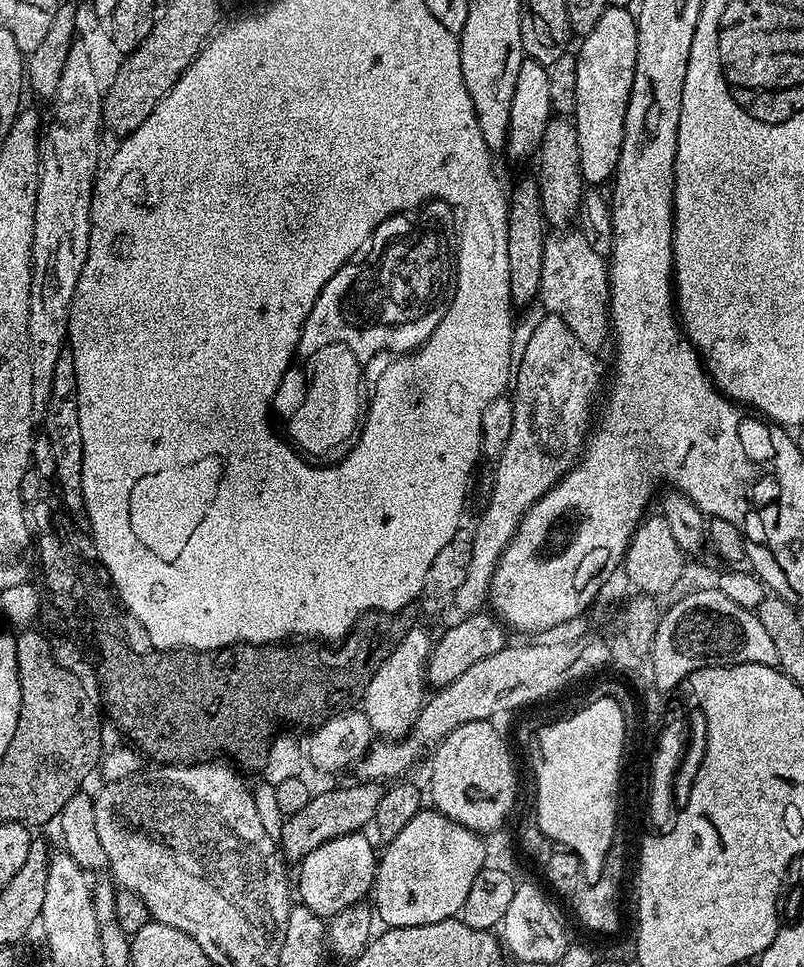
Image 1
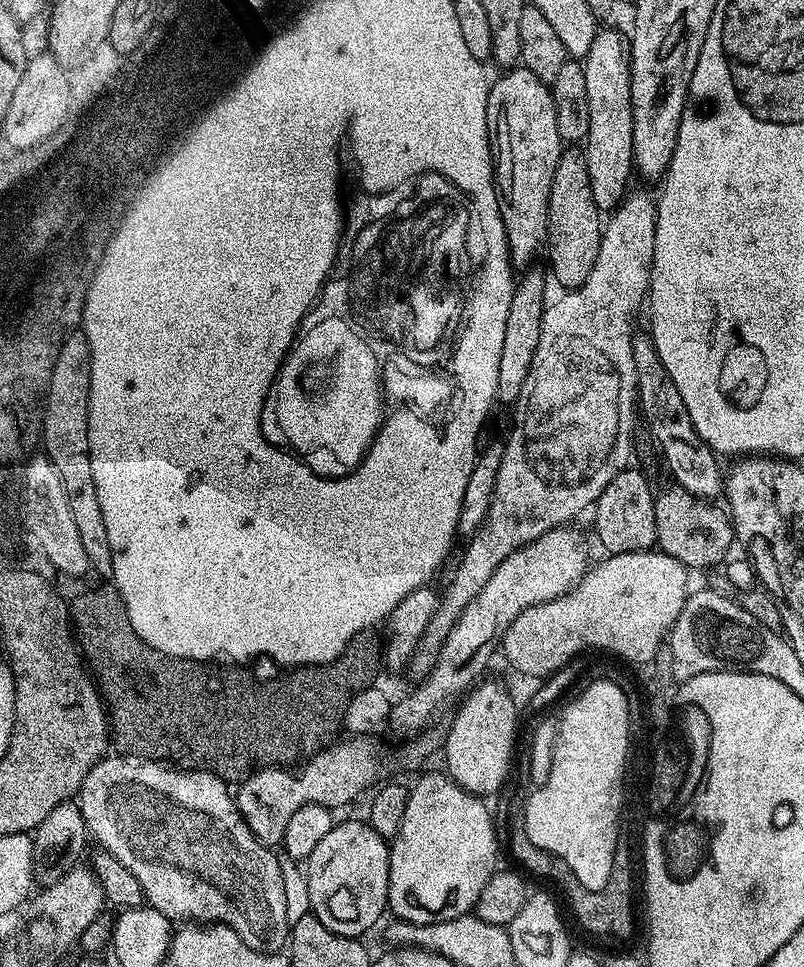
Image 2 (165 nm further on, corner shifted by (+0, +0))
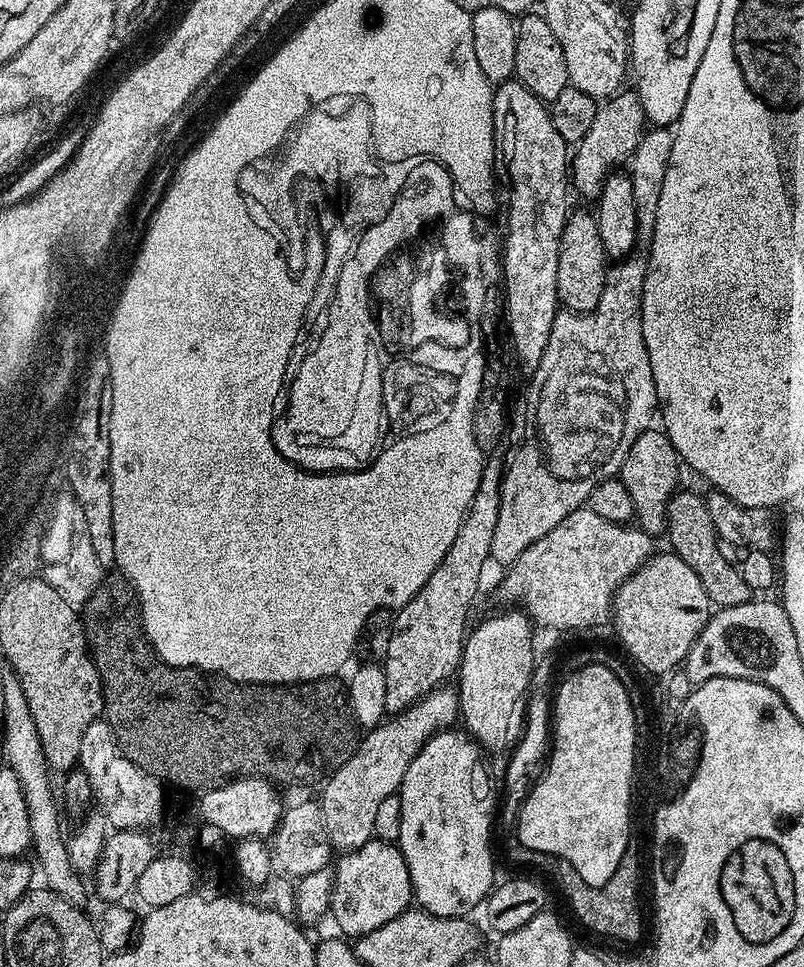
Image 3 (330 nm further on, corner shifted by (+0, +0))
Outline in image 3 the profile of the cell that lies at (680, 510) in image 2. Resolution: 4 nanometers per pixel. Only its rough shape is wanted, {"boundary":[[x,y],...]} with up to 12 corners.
{"boundary":[[659,427],[630,446],[618,479],[635,523],[663,537],[682,461]]}

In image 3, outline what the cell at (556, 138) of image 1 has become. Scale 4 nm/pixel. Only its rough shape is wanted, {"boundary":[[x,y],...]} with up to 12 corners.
{"boundary":[[591,211],[569,215],[558,246],[558,298],[593,312],[610,257]]}

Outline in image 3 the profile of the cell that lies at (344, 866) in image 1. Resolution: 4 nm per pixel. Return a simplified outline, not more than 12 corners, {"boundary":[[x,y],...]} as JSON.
{"boundary":[[373,838],[334,868],[330,916],[366,936],[408,911],[410,870]]}

